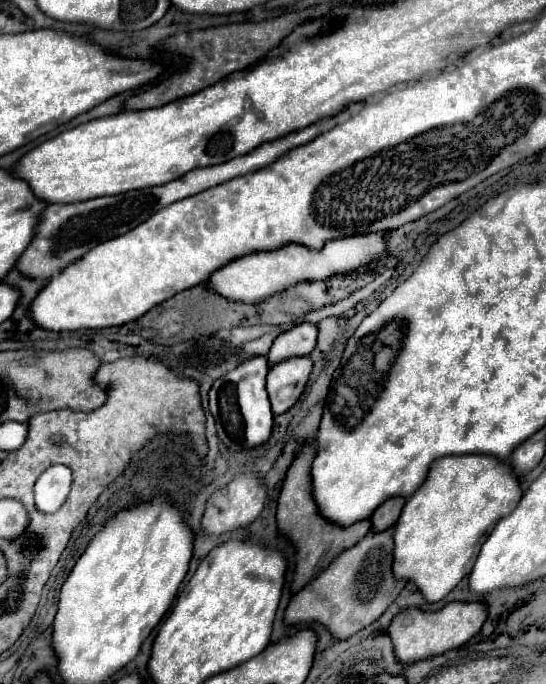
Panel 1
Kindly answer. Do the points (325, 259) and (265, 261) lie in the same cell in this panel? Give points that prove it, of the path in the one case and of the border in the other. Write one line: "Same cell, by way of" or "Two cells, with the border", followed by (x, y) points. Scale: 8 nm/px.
Same cell, by way of (295, 264)

